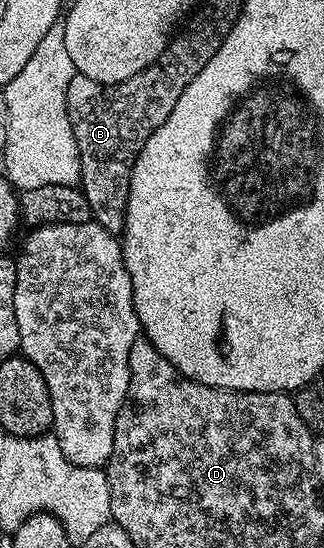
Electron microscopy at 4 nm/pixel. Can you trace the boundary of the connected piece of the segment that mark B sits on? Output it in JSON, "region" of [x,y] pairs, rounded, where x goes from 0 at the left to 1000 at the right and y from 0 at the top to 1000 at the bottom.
{"region":[[[441,130],[380,151],[312,151],[309,148],[284,148],[284,141],[259,141],[231,133],[222,148],[210,148],[210,170],[204,172],[210,221],[222,228],[222,243],[235,250],[235,272],[247,279],[247,301],[253,303],[247,339],[272,359],[278,391],[287,405],[333,418],[333,425],[361,431],[373,431],[377,420],[389,414],[395,352],[401,350],[414,296],[438,277],[454,250],[512,215],[522,215],[543,184],[556,184],[562,175],[549,162],[444,162],[444,155],[420,155],[420,151],[432,151],[432,141],[444,144]]]}

